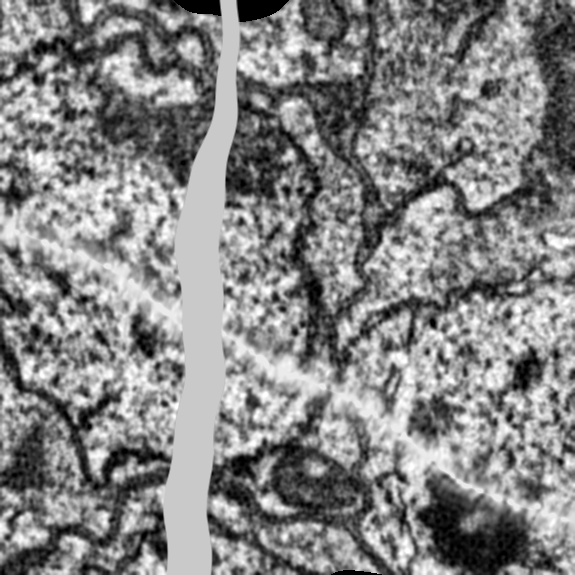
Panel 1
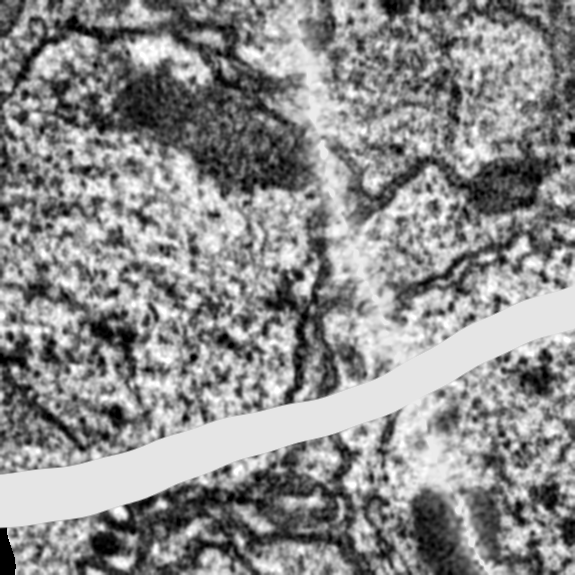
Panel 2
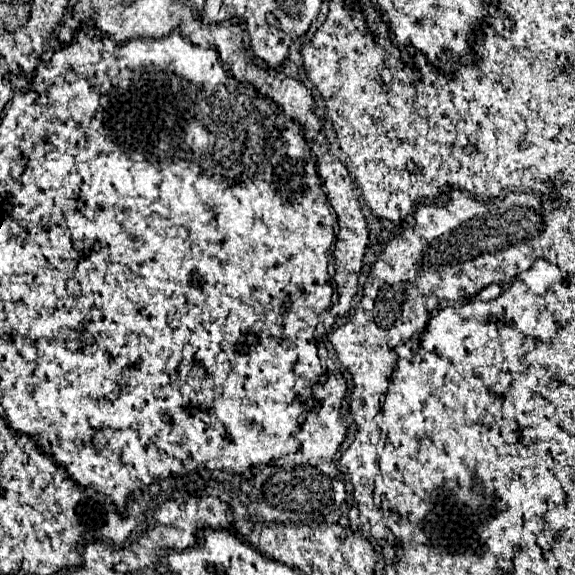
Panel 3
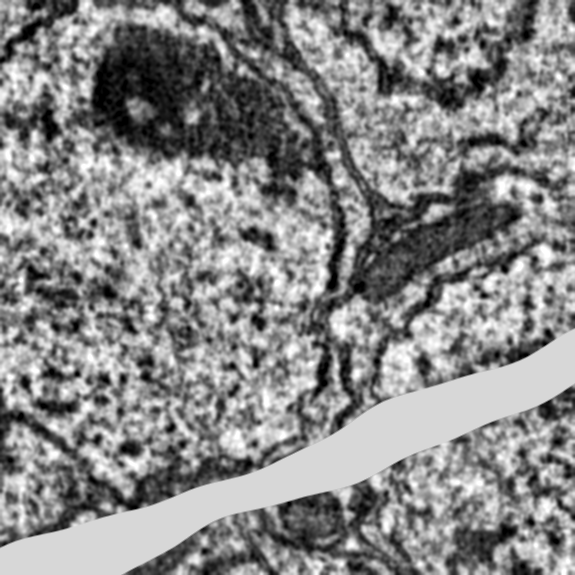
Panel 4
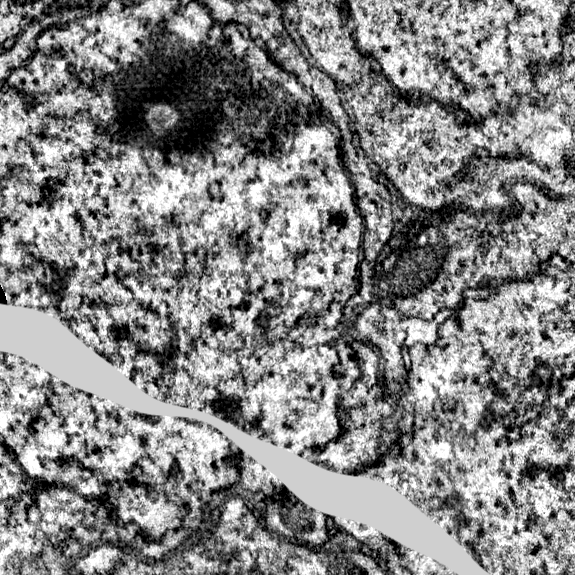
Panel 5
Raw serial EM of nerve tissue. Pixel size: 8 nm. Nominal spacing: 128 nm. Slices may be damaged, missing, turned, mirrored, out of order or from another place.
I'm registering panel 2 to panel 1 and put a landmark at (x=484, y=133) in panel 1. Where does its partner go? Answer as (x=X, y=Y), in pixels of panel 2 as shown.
(x=463, y=109)

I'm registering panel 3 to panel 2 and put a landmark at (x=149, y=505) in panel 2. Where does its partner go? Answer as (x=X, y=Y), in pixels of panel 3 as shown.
(x=139, y=475)

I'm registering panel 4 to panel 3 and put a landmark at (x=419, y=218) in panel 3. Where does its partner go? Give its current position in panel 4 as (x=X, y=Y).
(x=414, y=206)

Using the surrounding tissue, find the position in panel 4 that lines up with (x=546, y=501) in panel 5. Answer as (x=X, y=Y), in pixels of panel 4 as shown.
(x=553, y=525)

